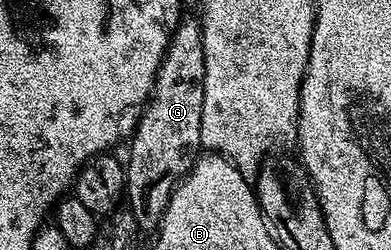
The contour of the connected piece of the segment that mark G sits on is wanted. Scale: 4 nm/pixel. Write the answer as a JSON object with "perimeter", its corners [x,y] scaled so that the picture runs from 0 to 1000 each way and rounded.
{"perimeter":[[[473,64],[440,124],[440,152],[430,164],[419,232],[404,268],[389,380],[361,448],[358,488],[325,584],[322,820],[338,840],[350,920],[396,924],[409,912],[409,884],[419,872],[440,768],[481,696],[514,592],[524,316],[517,108],[499,64]]]}

